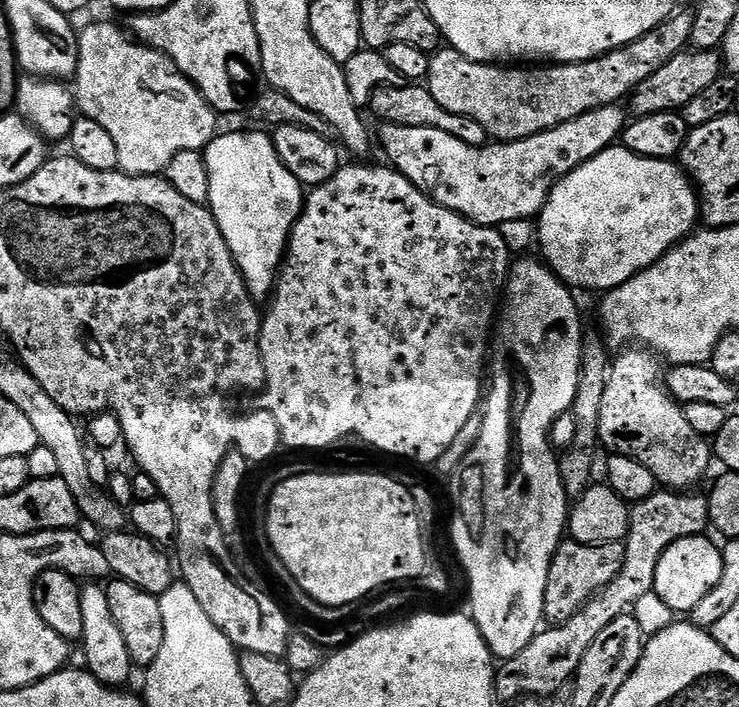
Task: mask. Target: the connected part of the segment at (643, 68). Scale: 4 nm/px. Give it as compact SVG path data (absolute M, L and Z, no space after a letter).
M681 10L672 13L667 20L663 20L654 30L642 34L634 42L621 48L615 48L604 56L593 60L583 60L581 64L548 64L547 66L501 66L499 63L479 64L462 55L450 46L441 47L428 61L428 78L426 87L430 94L442 106L442 110L450 110L450 114L458 114L478 122L482 130L488 132L489 137L496 142L510 140L525 140L534 134L542 134L546 130L556 128L562 122L570 122L570 118L578 118L586 114L586 110L598 110L602 106L620 104L631 97L632 91L639 84L646 82L654 70L666 66L670 58L689 47L692 35L692 12Z

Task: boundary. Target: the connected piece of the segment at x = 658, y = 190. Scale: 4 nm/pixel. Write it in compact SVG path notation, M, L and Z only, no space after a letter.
M613 146L602 150L602 154L598 154L594 158L590 158L590 162L582 162L582 166L578 166L570 174L566 174L554 186L554 190L548 195L548 200L544 204L544 209L541 210L536 224L536 234L534 237L535 243L540 244L539 255L546 261L547 267L555 272L556 276L563 280L565 284L573 289L589 288L592 292L603 294L622 286L622 282L630 282L630 278L634 278L642 270L646 270L654 262L658 262L664 255L672 249L675 244L688 239L693 235L694 229L697 227L700 220L700 202L696 194L695 187L683 167L679 163L671 160L655 160L654 158L642 158L638 154L634 154L630 150L626 150L622 146Z

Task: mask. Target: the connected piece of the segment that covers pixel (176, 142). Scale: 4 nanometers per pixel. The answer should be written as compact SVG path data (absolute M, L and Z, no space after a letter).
M94 22L82 28L78 38L78 80L84 83L80 92L78 88L78 96L81 101L92 99L92 104L81 103L78 112L86 118L94 118L94 122L114 138L118 145L119 171L129 176L159 176L167 173L175 154L182 154L184 150L203 151L218 134L218 114L166 54L148 48L108 22Z

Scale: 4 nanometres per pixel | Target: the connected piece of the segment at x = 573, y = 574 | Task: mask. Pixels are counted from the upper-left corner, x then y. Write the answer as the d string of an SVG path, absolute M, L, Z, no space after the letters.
M571 538L565 539L556 547L554 558L550 562L550 574L546 578L544 591L544 619L549 625L570 622L574 614L584 607L587 600L602 591L618 574L624 565L624 545L579 544Z

